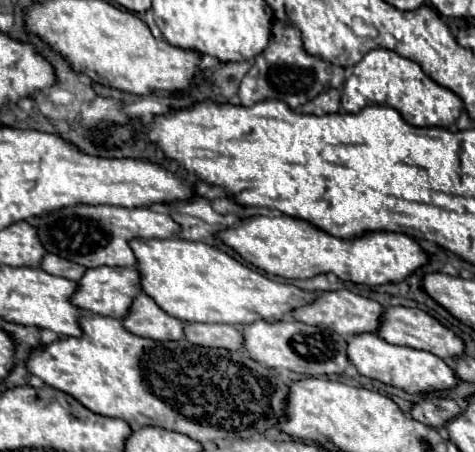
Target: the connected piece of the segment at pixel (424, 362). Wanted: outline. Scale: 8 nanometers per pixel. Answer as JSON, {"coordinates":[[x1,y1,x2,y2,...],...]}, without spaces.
{"coordinates":[[375,333,353,335,347,343,347,357,361,375,405,389,407,393,427,393,431,389,451,389,457,385,457,377,453,369,437,355,421,349,391,345,385,339,377,337]]}

